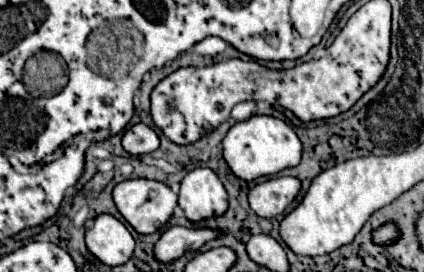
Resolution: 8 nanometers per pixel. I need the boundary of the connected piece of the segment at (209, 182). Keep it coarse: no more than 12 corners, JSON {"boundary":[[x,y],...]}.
{"boundary":[[211,168],[181,180],[179,206],[197,224],[227,212],[227,192]]}

